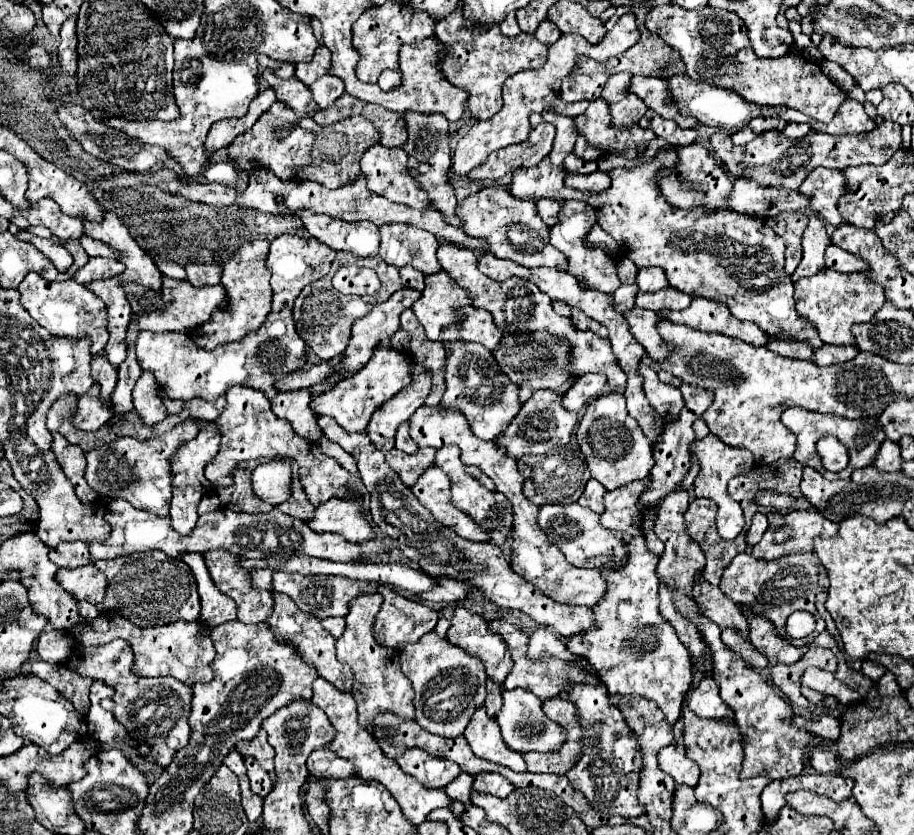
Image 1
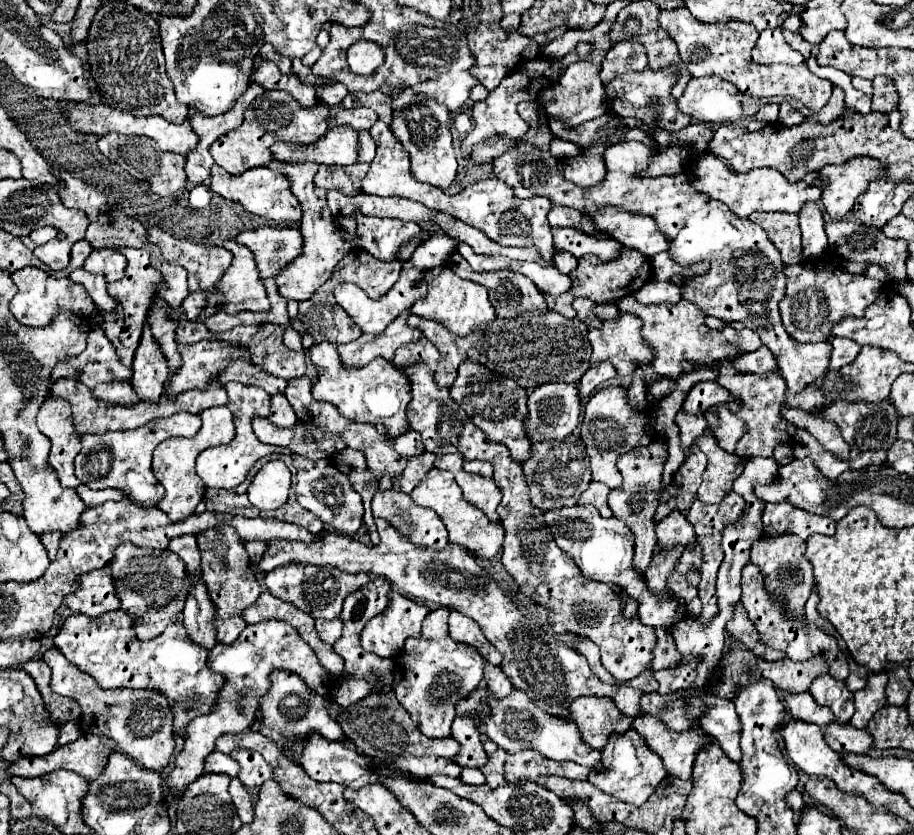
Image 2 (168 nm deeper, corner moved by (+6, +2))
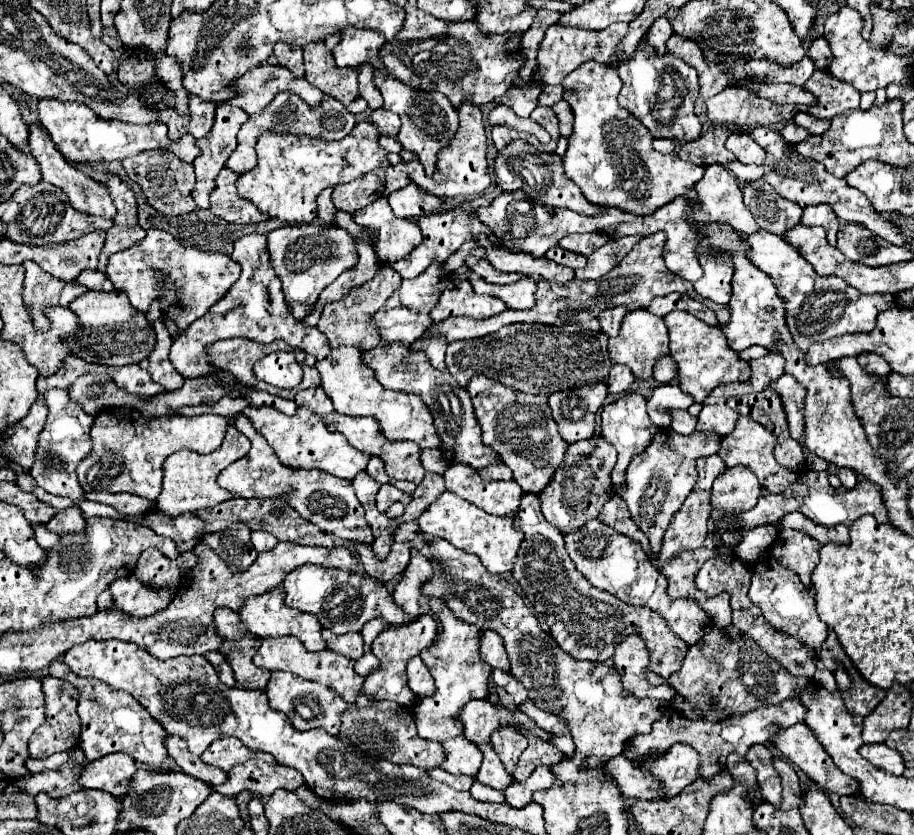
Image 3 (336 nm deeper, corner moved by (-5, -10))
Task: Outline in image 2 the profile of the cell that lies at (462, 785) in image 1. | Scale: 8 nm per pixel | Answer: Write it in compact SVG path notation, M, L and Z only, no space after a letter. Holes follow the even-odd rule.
M462 768L460 780L466 784L484 784L484 774L478 768Z

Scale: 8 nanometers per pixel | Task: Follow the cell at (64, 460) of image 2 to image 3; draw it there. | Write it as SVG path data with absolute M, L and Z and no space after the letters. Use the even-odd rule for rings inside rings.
M49 388L43 392L45 404L47 404L47 422L43 426L43 432L39 434L37 450L35 450L35 462L31 466L31 476L35 478L37 486L41 486L45 492L57 494L57 496L67 496L71 500L83 500L85 492L79 486L75 468L77 464L91 452L91 424L93 416L89 416L81 404L73 402L69 398L69 392L63 388Z

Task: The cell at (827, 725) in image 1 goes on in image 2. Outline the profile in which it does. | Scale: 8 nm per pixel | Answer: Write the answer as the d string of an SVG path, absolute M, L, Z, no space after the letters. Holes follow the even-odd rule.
M832 722L824 728L824 740L832 750L840 754L844 750L862 754L872 746L872 736L866 730L856 730L852 728L852 724L838 724L838 722Z

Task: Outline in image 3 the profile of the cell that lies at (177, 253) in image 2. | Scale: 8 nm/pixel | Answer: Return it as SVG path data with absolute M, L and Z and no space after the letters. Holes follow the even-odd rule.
M155 228L147 230L141 244L113 254L107 264L107 278L113 282L115 290L127 294L129 302L139 312L147 314L155 300L161 302L167 298L169 306L163 314L177 326L177 336L181 336L189 324L193 324L215 302L219 302L237 282L239 274L241 268L231 260L231 256L187 248L169 232Z

